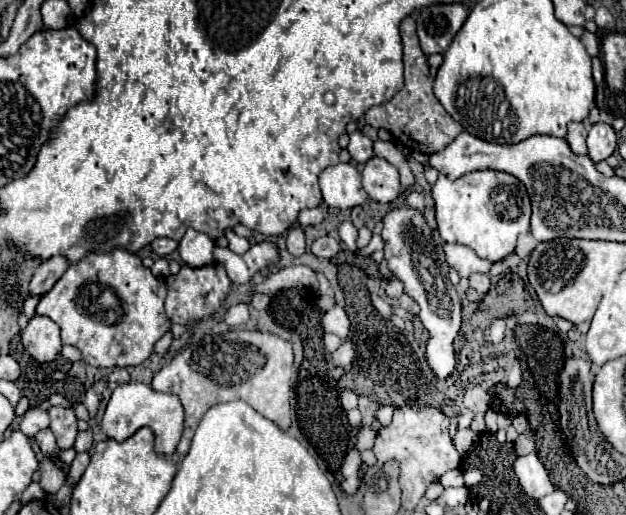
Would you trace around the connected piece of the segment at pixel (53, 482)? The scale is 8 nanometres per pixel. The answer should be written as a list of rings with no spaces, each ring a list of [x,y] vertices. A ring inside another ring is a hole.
[[[44,456],[40,460],[40,476],[40,486],[48,494],[54,494],[64,484],[64,474],[54,466],[50,456]]]

